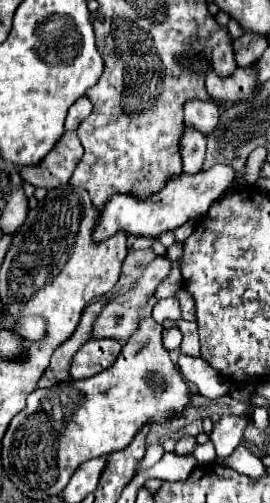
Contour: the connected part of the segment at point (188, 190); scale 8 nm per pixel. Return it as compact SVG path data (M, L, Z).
M215 165L209 171L199 171L195 175L181 173L175 175L159 193L153 193L149 199L137 199L131 193L111 195L103 211L99 213L99 223L93 229L93 241L105 241L115 233L123 231L125 235L135 237L159 237L165 231L173 231L187 223L189 219L201 219L209 205L221 197L221 193L235 181L235 171L227 165Z

